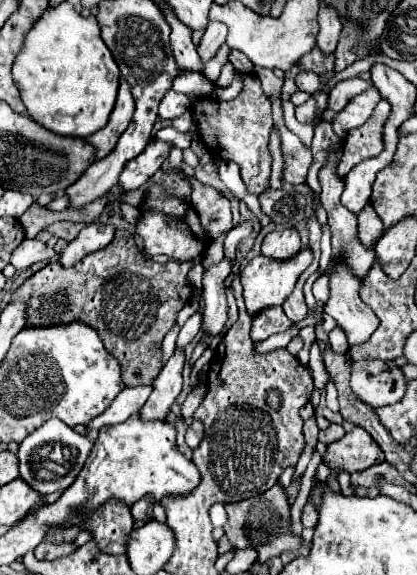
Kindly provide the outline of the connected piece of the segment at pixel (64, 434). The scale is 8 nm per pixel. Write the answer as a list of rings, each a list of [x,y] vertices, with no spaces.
[[[55,418],[47,420],[47,424],[43,424],[39,430],[35,430],[31,436],[27,436],[19,444],[17,456],[19,456],[21,478],[33,490],[37,490],[41,496],[67,490],[75,482],[77,474],[81,472],[85,458],[89,456],[93,444],[97,440],[99,428],[101,428],[101,420],[91,420],[89,434],[77,434],[73,428],[69,428],[61,420],[55,420]]]

